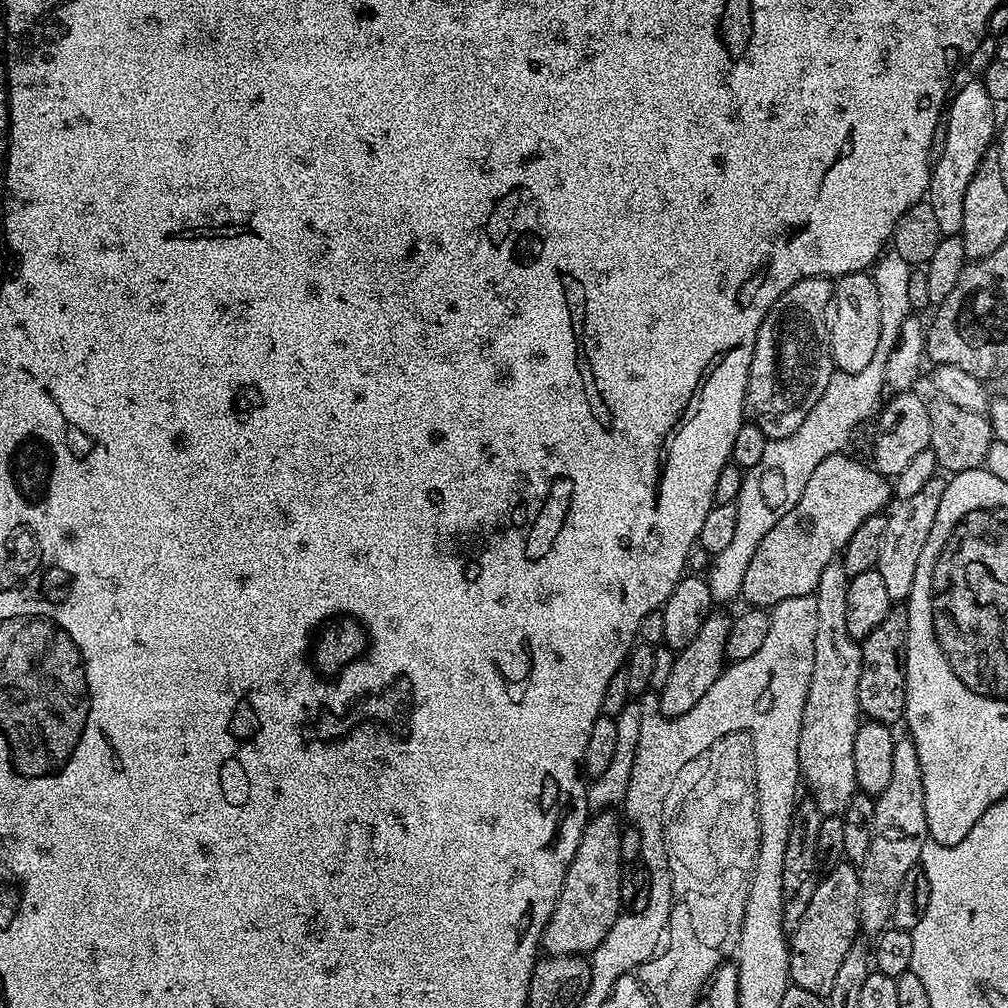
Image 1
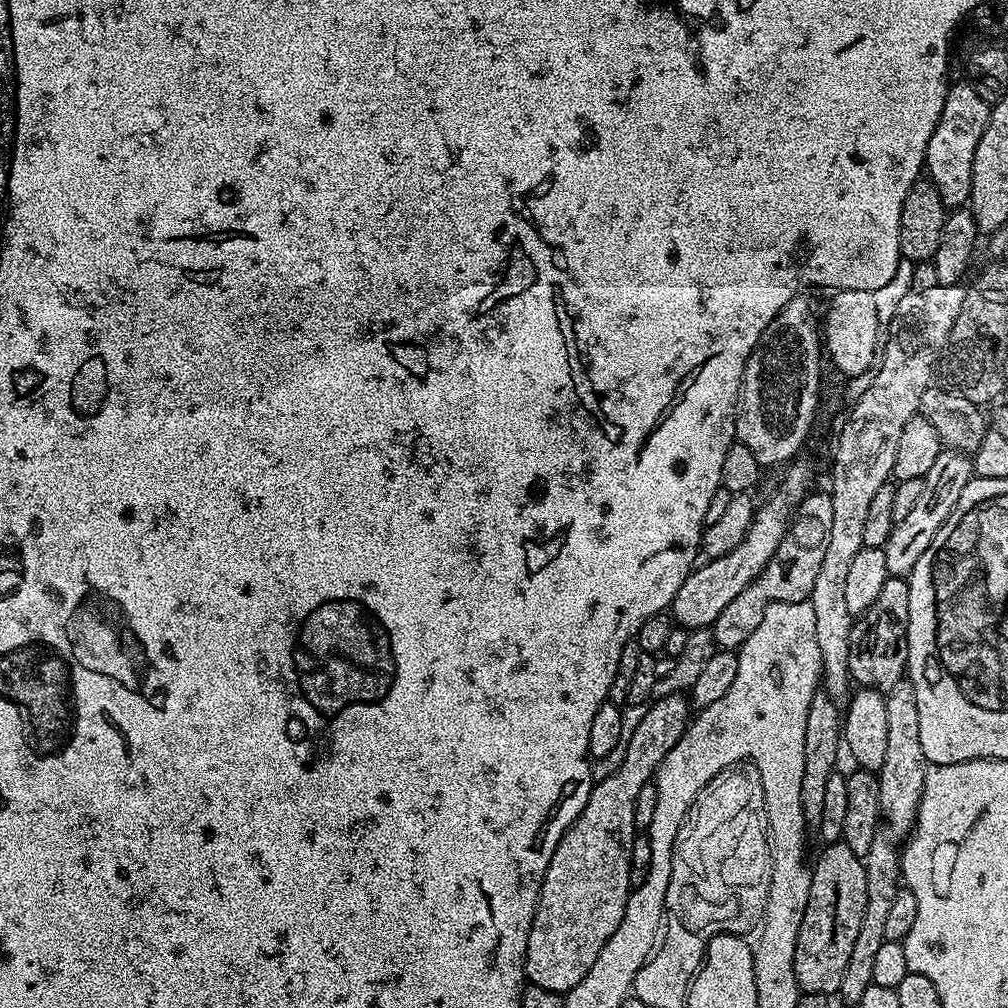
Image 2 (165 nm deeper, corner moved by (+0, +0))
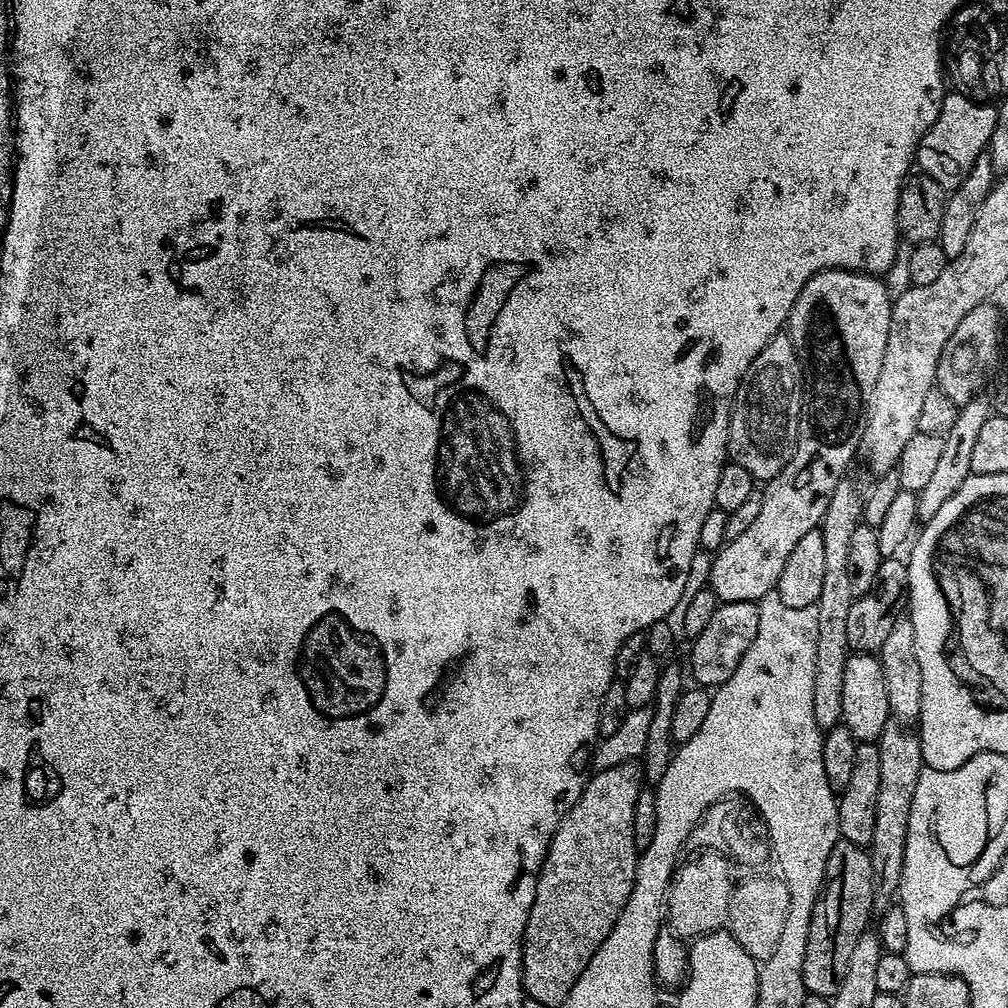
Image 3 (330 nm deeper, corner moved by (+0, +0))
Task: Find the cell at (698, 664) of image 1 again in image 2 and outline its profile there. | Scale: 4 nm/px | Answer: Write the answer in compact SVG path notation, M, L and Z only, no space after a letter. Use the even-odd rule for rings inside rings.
M676 692L653 699L644 709L642 722L638 722L634 734L630 734L624 744L622 766L618 766L618 770L614 770L610 778L593 783L586 806L558 842L554 858L550 858L550 866L546 866L546 874L542 878L524 959L524 975L528 984L542 986L542 990L567 994L574 986L578 986L578 982L582 982L582 978L586 978L602 946L606 946L606 942L610 942L610 934L618 930L618 922L622 922L622 914L626 914L628 894L634 887L630 882L630 858L638 835L634 826L634 802L642 791L642 786L653 783L662 758L666 758L670 750L674 750L678 738L682 738L689 723L690 700L687 695Z

